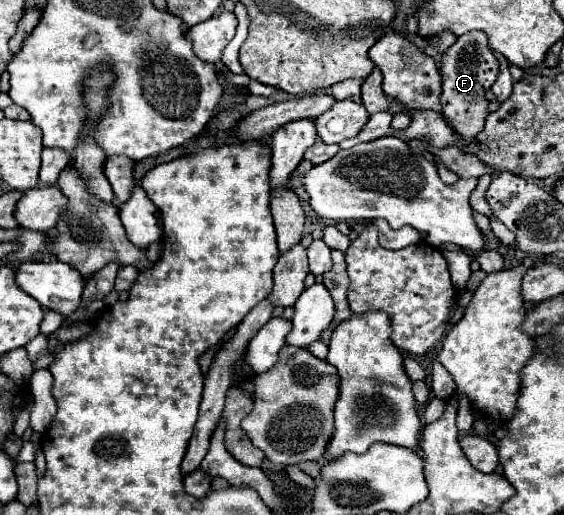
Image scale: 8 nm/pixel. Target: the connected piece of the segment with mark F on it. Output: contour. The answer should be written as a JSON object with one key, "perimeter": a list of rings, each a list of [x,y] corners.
{"perimeter":[[[470,32],[462,34],[454,46],[442,56],[440,64],[442,74],[442,114],[448,120],[448,124],[466,140],[474,140],[482,128],[484,120],[488,118],[488,100],[486,92],[492,88],[498,76],[498,62],[494,52],[488,48],[488,38],[484,32]]]}

